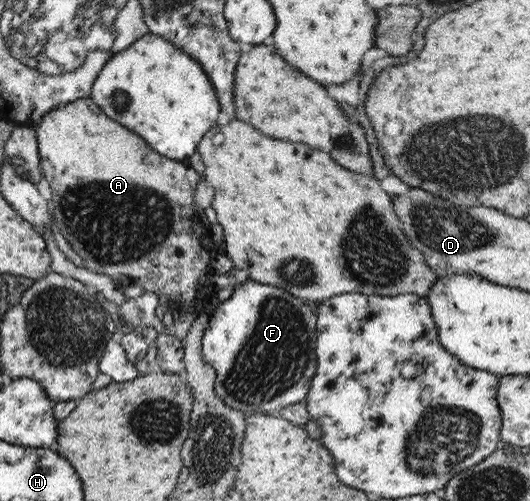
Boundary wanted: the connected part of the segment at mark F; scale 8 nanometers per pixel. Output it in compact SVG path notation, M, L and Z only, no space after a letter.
M242 279L233 286L231 295L216 305L209 317L207 328L200 338L200 354L203 361L214 368L214 394L220 397L226 406L244 414L273 414L280 408L304 402L310 379L316 369L316 315L302 299L281 288Z

